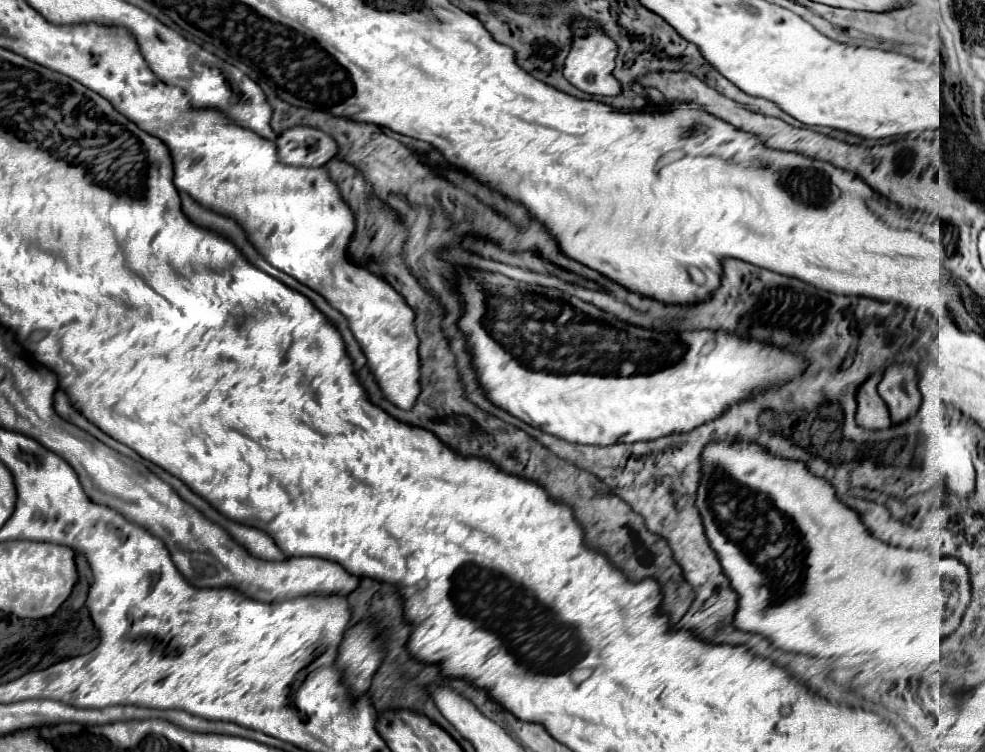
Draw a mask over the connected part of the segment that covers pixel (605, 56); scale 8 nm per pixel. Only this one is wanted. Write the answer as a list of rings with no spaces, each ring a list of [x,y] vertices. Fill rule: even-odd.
[[[577,21],[575,23],[575,41],[573,41],[571,53],[565,59],[565,71],[563,71],[565,79],[589,95],[603,95],[603,97],[621,95],[621,91],[623,91],[621,83],[613,77],[615,51],[617,51],[615,43],[611,39],[607,39],[607,35],[601,29],[591,27],[589,21]]]

